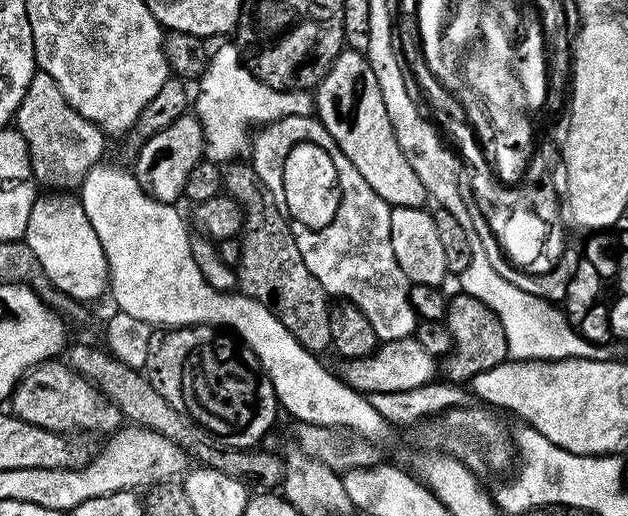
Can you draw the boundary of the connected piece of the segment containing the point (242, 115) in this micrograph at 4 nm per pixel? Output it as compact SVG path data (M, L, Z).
M238 43L223 44L219 49L210 53L210 63L204 70L203 76L197 81L199 93L193 96L193 112L203 123L205 142L203 143L203 155L215 165L222 165L232 158L248 151L249 132L247 136L247 124L254 126L266 126L286 116L310 116L313 112L313 96L307 90L284 90L282 88L270 88L265 82L261 82L243 63Z

